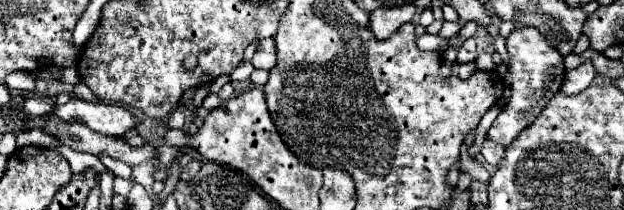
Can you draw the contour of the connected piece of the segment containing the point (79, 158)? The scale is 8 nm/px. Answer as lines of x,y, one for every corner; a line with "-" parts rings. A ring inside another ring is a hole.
56,146
56,150
58,152
62,152
66,158
68,158
68,162
70,162
70,166
72,166
72,172
74,174
84,174
84,170
94,170
94,172
98,172
98,174
102,174
102,172
106,172
106,168
104,168
104,164
94,156
94,154
86,154
86,152
76,152
76,150
72,150
72,148
68,148
68,146

